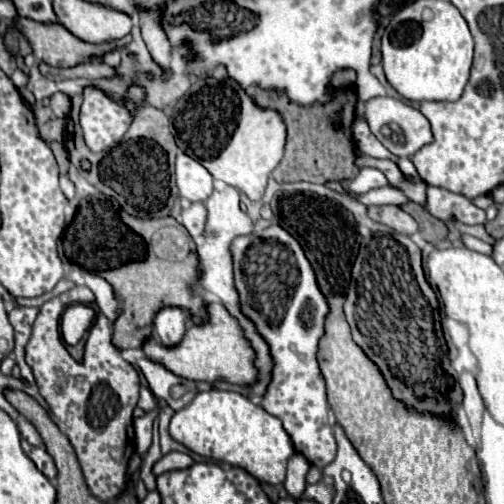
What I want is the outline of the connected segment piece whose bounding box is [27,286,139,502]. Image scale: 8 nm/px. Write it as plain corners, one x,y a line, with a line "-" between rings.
75,286
41,306
27,344
27,364
33,368
39,394
55,416
55,424
67,434
77,452
89,490
107,502
117,498
123,490
127,464
135,452
133,408
139,400
139,376
135,368
121,358
119,348
113,346
113,326
101,312
89,330
85,362
79,364
71,358
61,338
61,316
67,306
77,302
95,302
95,296
87,286

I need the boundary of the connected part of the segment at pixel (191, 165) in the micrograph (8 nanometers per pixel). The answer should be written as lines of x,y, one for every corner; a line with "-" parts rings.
187,154
177,156
177,188
181,198
189,202
205,202
213,192
211,174

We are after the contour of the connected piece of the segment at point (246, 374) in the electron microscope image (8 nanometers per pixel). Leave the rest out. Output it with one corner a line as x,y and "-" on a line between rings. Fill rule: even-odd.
209,304
207,310
209,310
209,322
203,326
189,324
189,330
185,332
181,344
173,348
163,348
163,346
157,346
155,338
149,338
149,342
145,342
143,346
145,354
151,360
161,362
165,368
169,368
171,372
175,372
185,380
205,380
205,382
225,380
241,386
255,384
257,382
255,350
245,338
239,326
239,320
233,318
223,304

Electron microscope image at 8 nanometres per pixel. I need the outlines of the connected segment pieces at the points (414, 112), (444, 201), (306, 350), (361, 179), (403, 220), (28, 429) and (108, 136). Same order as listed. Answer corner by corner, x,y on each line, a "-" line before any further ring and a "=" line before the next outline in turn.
377,96
377,98
371,98
367,102
357,100
355,120
359,120
359,118
363,118
369,124
369,130
373,132
373,136
377,136
377,140
385,148
389,148
393,154
403,156
403,158
411,158
421,146
425,146
425,142
433,140
431,130
429,130
429,120
417,108
411,108
397,98
=
429,186
427,188
427,210
445,222
445,214
457,218
461,224
483,224
485,222
485,210
477,208
471,200
467,200
461,194
445,192
441,188
=
277,224
235,238
231,250
241,310
255,322
259,334
265,336
275,360
273,382
269,384
261,406
283,422
297,452
313,466
325,468
333,462
337,452
335,436
327,422
325,378
317,364
317,346
329,306
317,286
313,268
299,242
=
361,168
357,178
349,182
349,188
355,194
365,194
365,192
369,192
373,188
381,188
381,186
389,186
389,180
385,178
385,174
381,170
375,170
375,168
=
369,206
369,218
373,218
379,224
385,224
405,236
411,236
417,232
417,222
399,206
=
21,418
19,422
17,422
17,426
19,426
19,432
21,432
21,436
29,442
29,444
33,444
33,446
43,446
43,440
41,440
41,436
39,436
39,432
37,432
37,428
29,422
29,420
25,420
25,418
=
87,88
83,92
81,128
89,150
101,152
119,142
127,132
131,114
117,102
109,100
101,90

